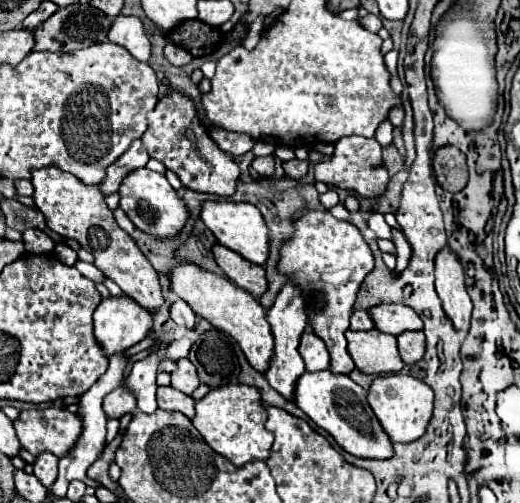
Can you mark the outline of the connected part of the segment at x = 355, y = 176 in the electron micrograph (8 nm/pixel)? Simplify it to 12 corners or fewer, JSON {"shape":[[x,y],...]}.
{"shape":[[346,136],[318,182],[380,198],[390,174],[374,138]]}

